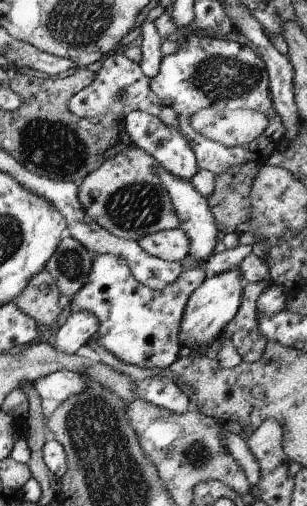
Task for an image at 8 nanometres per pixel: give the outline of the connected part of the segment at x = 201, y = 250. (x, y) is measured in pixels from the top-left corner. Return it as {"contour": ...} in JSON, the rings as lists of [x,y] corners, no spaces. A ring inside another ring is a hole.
{"contour":[[[158,165],[156,168],[156,176],[160,178],[162,186],[166,188],[168,196],[172,200],[172,206],[174,206],[178,220],[180,222],[179,227],[182,232],[186,233],[190,244],[188,244],[188,256],[194,258],[199,265],[206,263],[211,256],[213,256],[216,244],[218,242],[221,233],[219,231],[219,226],[216,223],[214,215],[209,211],[207,198],[204,198],[194,186],[192,182],[180,178],[180,176],[174,176],[170,174],[166,168],[162,168],[162,165]]]}

